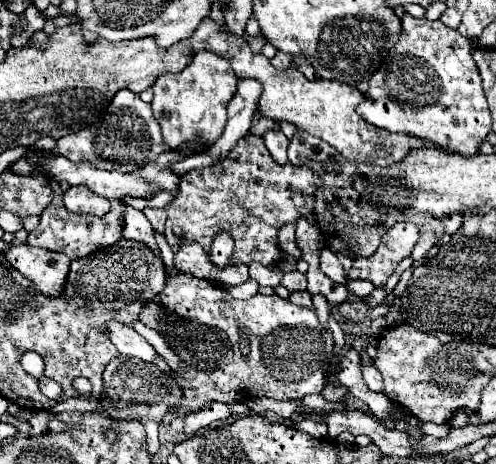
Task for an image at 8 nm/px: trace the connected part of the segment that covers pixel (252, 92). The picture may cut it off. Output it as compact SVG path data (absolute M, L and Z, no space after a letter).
M238 80L238 90L228 104L228 124L220 140L214 146L210 146L206 152L176 162L174 172L182 176L194 168L212 166L220 162L236 146L236 142L248 134L252 116L258 108L260 94L262 94L262 86L256 80Z

